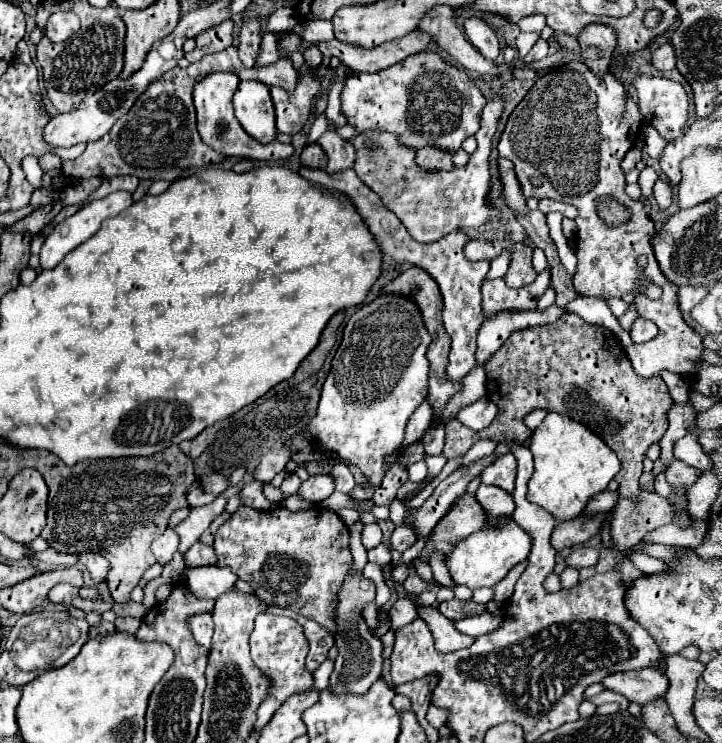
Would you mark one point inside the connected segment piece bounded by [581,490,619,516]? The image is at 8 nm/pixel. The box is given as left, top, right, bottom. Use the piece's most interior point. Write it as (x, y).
(604, 501)

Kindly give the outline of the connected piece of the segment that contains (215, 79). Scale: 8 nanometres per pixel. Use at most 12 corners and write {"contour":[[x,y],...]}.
{"contour":[[207,74],[193,88],[197,130],[223,156],[287,160],[295,148],[261,144],[237,122],[237,74]]}

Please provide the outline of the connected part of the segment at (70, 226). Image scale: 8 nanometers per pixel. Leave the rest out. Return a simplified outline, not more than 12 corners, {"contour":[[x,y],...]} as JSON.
{"contour":[[129,192],[91,200],[59,222],[41,248],[41,270],[55,268],[105,218],[131,206]]}

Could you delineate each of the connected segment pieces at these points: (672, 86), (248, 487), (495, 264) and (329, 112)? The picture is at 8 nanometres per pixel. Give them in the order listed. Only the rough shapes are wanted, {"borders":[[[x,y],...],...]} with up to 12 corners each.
{"borders":[[[637,76],[643,120],[665,142],[681,138],[689,96],[673,80]],[[263,482],[245,484],[239,490],[241,504],[269,510],[279,504],[263,496]],[[509,254],[491,260],[485,280],[501,278],[509,266]],[[337,78],[327,96],[325,116],[335,126],[345,126],[341,110],[343,78]]]}

